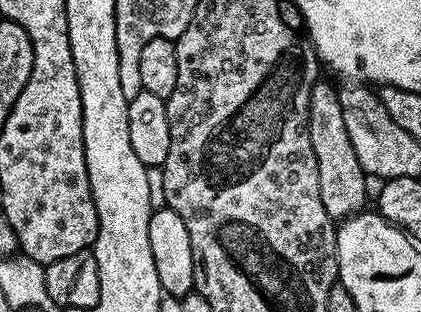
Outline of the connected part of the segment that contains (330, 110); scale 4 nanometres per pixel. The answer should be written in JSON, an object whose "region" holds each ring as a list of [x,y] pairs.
{"region":[[[315,83],[311,91],[309,132],[313,150],[317,154],[317,182],[321,182],[321,202],[325,210],[329,210],[332,220],[339,222],[368,207],[369,197],[365,190],[367,173],[363,171],[361,162],[357,162],[353,142],[349,142],[349,130],[345,130],[345,118],[341,114],[336,85],[323,83]]]}

